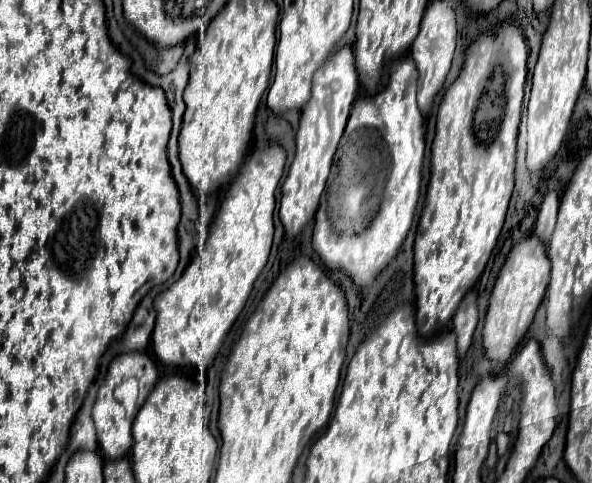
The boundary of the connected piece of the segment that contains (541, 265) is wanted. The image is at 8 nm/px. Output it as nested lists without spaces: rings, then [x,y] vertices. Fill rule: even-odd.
[[[535,235],[523,239],[511,249],[497,277],[497,283],[493,287],[493,293],[489,299],[489,311],[483,327],[483,347],[491,361],[499,361],[501,365],[505,365],[511,359],[515,347],[519,345],[529,325],[533,323],[537,307],[543,301],[545,289],[549,283],[549,273],[551,273],[551,263],[549,263],[545,245],[539,243]]]

